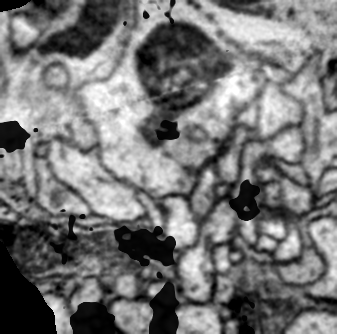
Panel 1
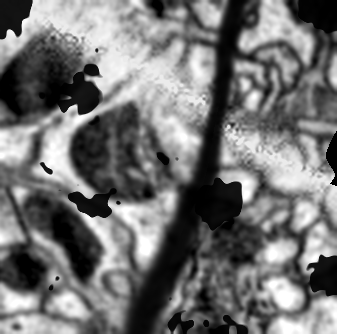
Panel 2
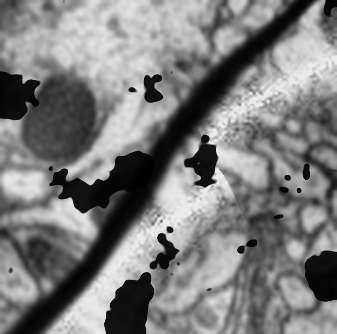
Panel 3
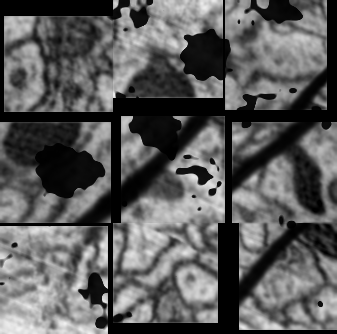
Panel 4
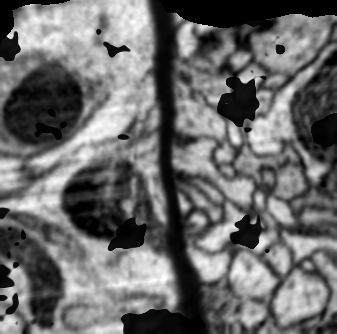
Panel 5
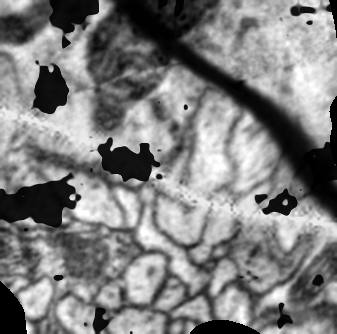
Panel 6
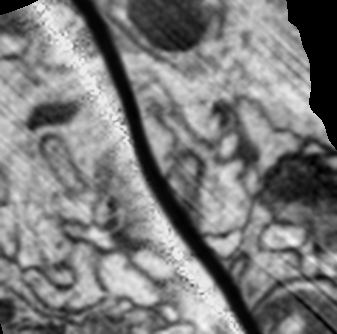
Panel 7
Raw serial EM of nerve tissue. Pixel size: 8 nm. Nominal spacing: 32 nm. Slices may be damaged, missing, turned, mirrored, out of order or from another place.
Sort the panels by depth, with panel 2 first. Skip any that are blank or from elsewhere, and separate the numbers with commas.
2, 1, 3, 5, 6, 4, 7

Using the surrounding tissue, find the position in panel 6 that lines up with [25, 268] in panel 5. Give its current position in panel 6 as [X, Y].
[33, 1]

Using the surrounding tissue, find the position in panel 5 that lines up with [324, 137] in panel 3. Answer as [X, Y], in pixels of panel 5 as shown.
[282, 235]

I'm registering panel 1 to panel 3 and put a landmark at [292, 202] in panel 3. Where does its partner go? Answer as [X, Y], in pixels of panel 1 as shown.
[167, 270]

